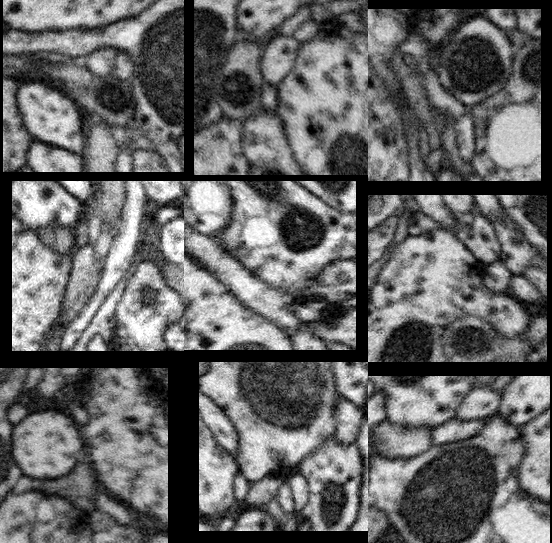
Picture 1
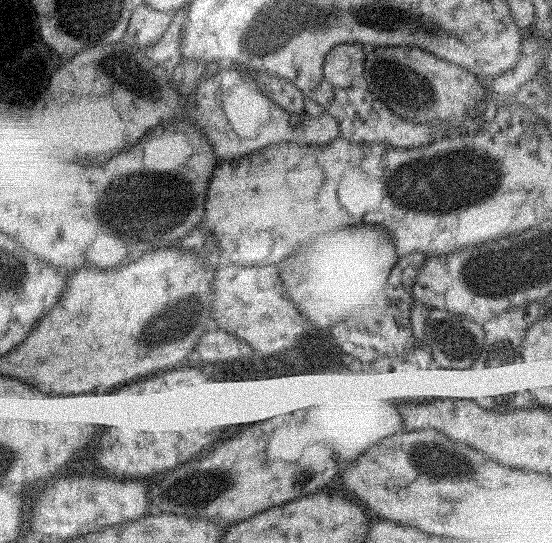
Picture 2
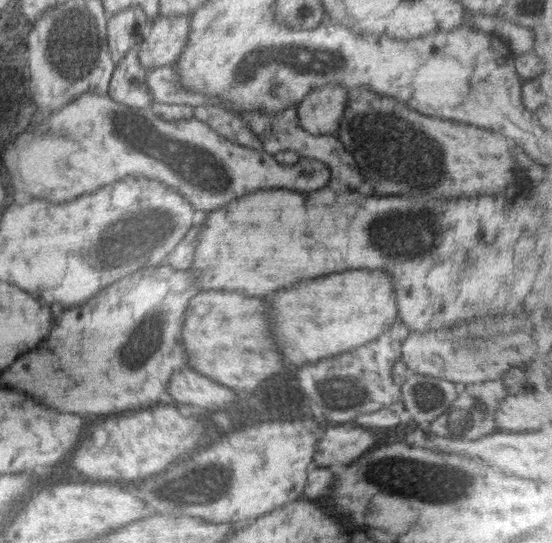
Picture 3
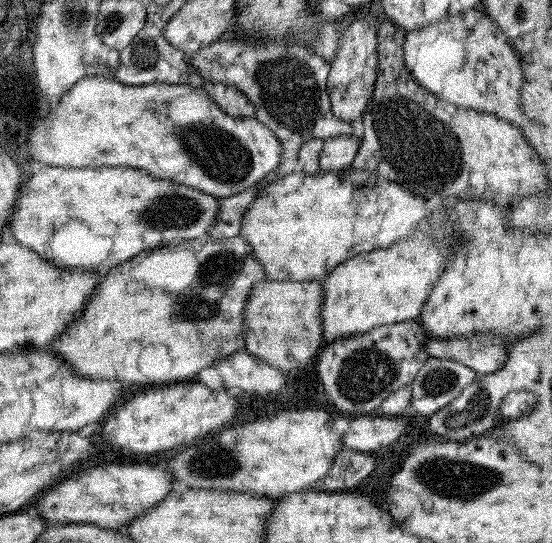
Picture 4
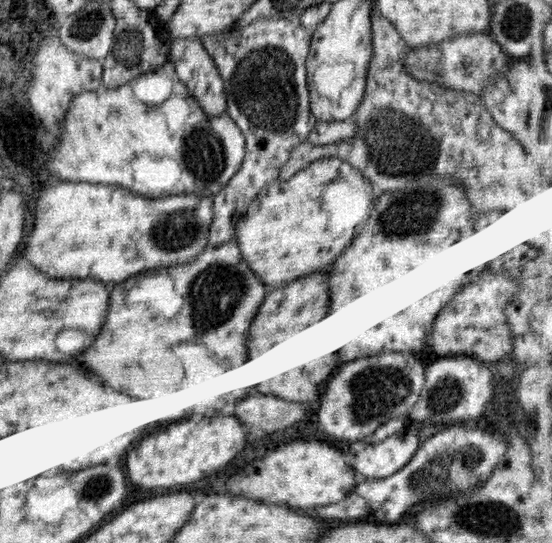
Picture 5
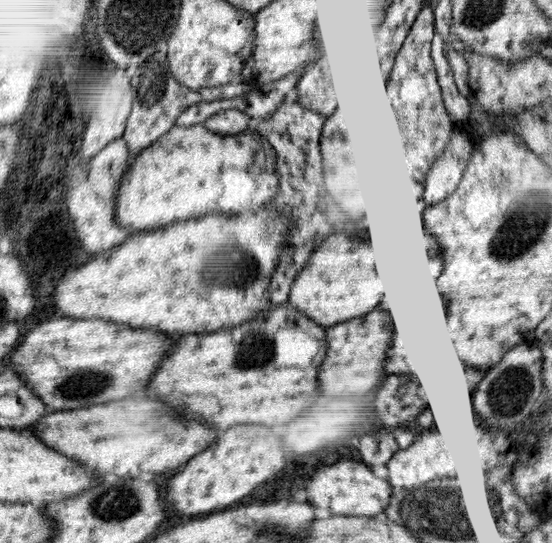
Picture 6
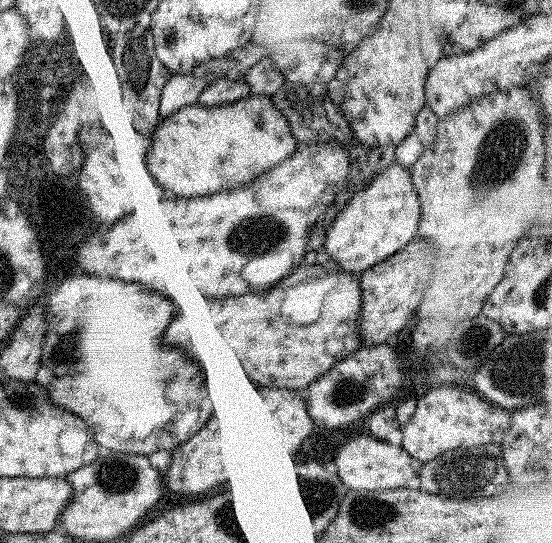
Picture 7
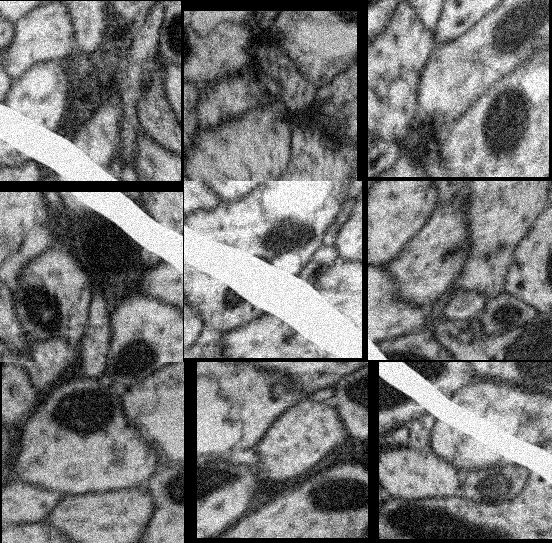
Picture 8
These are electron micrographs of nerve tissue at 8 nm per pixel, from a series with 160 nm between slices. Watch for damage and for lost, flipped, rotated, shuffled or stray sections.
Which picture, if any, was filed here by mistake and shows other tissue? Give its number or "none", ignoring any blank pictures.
1

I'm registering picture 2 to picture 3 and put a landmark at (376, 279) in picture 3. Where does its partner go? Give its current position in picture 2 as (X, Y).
(401, 228)

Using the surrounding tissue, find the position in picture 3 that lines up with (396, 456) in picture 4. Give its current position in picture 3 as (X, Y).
(385, 465)

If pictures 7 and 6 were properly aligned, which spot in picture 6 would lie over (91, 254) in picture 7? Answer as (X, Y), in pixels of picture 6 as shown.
(98, 294)

